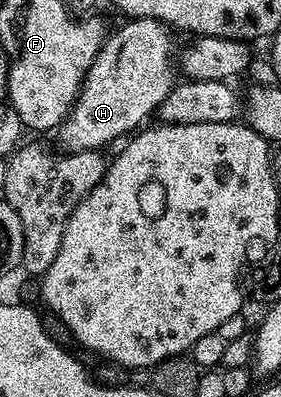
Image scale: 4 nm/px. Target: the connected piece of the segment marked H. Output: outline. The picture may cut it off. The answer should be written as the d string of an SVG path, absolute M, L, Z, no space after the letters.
M133 17L122 28L118 29L113 35L112 33L105 39L105 42L98 54L94 58L94 62L91 63L90 70L87 71L86 78L83 80L83 86L80 88L79 96L76 99L74 107L68 112L67 118L56 130L58 140L60 142L59 147L63 151L67 152L88 152L97 151L103 149L104 145L118 139L120 136L133 133L136 129L139 129L146 121L144 121L151 113L152 115L159 109L160 104L169 96L169 92L176 85L176 78L174 78L174 62L172 56L174 54L174 44L170 35L171 31L168 26L161 23L160 20L146 19L144 17Z

